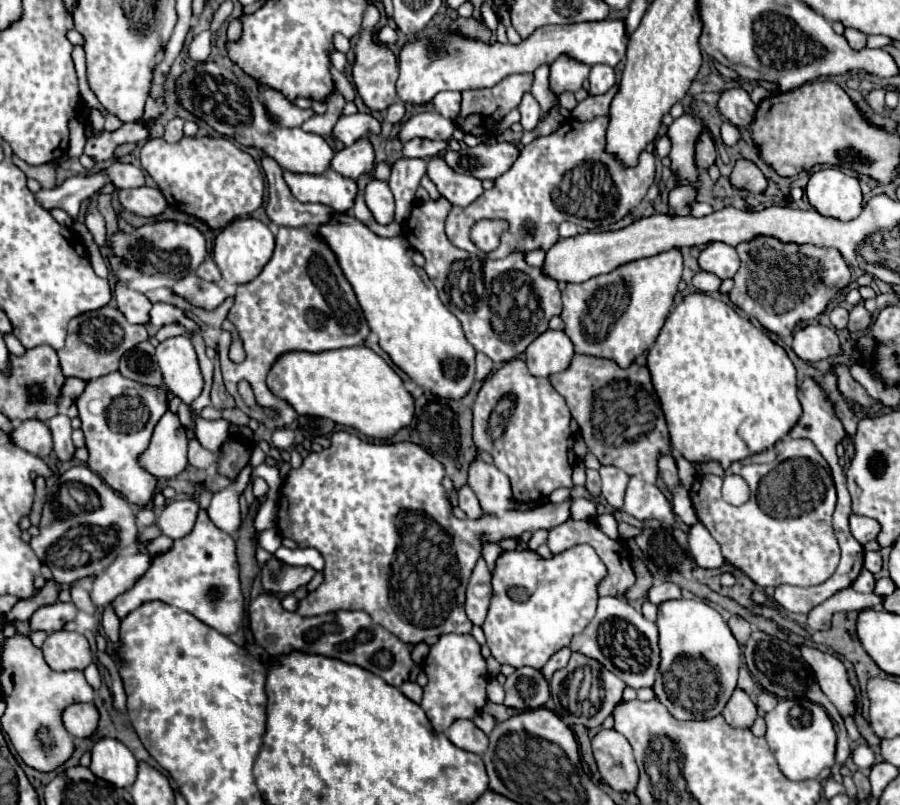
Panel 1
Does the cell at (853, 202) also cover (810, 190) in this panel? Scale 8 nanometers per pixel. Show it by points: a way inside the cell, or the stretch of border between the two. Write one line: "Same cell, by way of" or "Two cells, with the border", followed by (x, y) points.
Same cell, by way of (844, 201)

